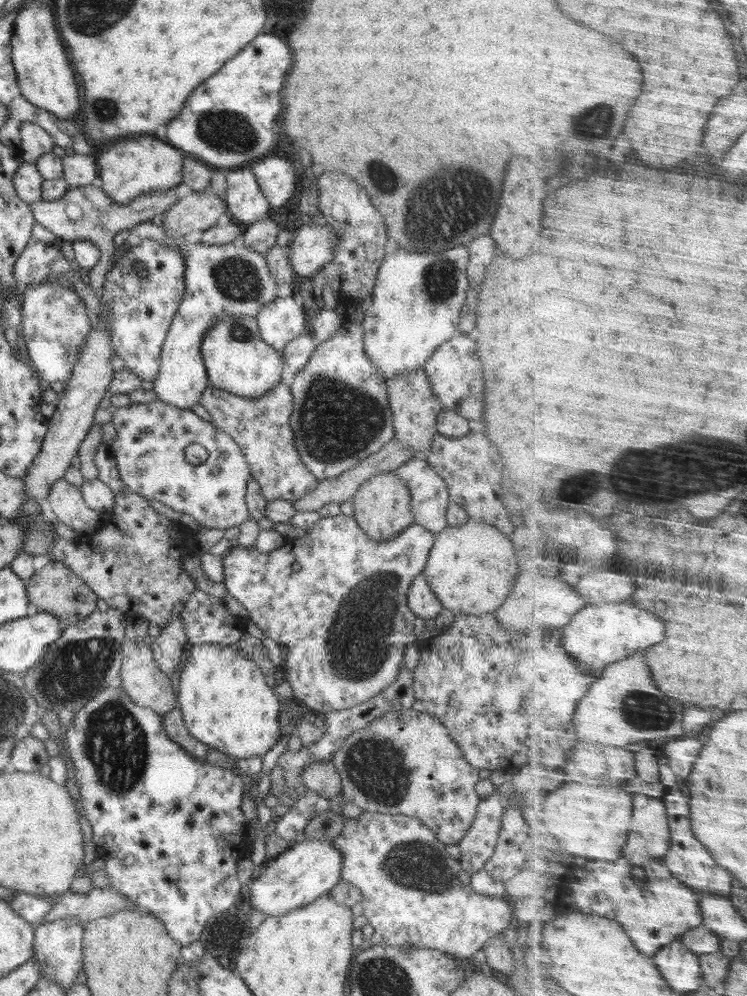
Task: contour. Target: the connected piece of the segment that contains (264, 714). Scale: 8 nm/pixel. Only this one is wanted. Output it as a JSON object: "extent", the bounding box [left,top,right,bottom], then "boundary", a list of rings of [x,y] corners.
{"extent":[178,644,282,760],"boundary":[[[234,644],[192,645],[183,665],[178,708],[192,737],[236,760],[263,757],[279,743],[282,700],[266,683],[264,670]]]}

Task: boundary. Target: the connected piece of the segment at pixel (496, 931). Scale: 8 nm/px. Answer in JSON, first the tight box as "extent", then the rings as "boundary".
{"extent":[332,812,518,963],"boundary":[[[362,812],[357,818],[346,818],[344,820],[344,830],[334,837],[332,845],[344,855],[342,862],[342,872],[340,872],[340,880],[346,881],[362,891],[363,915],[368,919],[369,924],[374,927],[374,935],[370,942],[374,945],[388,945],[404,947],[412,945],[418,948],[431,948],[442,951],[453,958],[465,963],[472,959],[472,954],[480,950],[488,940],[507,936],[511,932],[518,931],[515,924],[515,916],[512,907],[512,897],[489,897],[477,893],[469,884],[469,877],[458,859],[450,857],[446,851],[446,845],[440,842],[436,835],[416,817],[406,816],[403,814],[387,815],[379,812]]]}

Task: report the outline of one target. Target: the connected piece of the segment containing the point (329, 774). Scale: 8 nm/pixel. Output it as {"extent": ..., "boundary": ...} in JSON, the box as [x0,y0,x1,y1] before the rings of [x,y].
{"extent":[300,761,341,802],"boundary":[[[330,761],[308,763],[300,773],[300,782],[331,802],[335,802],[341,794],[340,775]]]}

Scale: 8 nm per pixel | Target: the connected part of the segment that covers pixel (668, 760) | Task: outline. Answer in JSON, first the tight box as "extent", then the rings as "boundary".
{"extent":[657,738,706,787],"boundary":[[[680,738],[659,748],[657,755],[661,766],[661,782],[674,787],[674,776],[679,781],[688,780],[704,746],[706,744],[698,738]]]}

